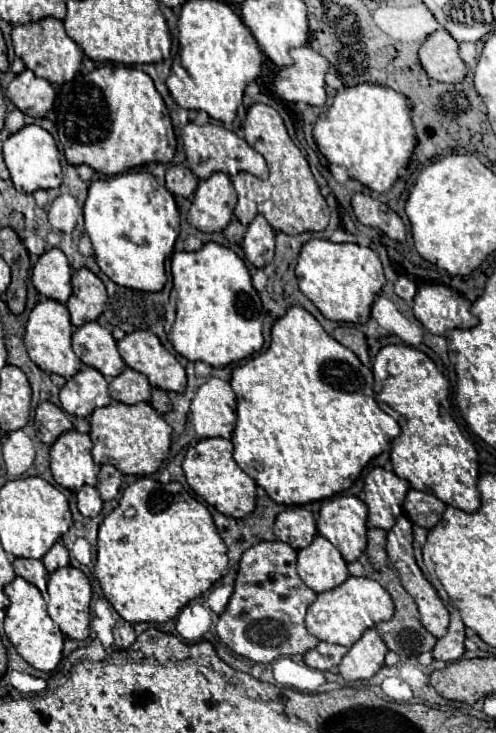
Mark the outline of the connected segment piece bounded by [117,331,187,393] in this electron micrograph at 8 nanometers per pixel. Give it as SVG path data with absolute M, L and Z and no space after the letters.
M133 331L125 335L117 347L127 367L143 373L151 387L175 393L185 391L185 369L151 331Z

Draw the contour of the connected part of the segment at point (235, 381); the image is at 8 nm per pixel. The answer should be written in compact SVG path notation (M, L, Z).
M291 307L273 325L267 351L233 369L231 387L237 395L233 459L279 505L305 505L343 493L355 483L363 467L401 435L399 423L381 411L373 397L371 369L327 335L303 307Z

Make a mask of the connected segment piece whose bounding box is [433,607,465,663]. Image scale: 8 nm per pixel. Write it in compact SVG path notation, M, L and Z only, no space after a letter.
M455 607L449 609L451 613L451 625L449 625L449 631L445 637L437 639L437 645L433 647L433 657L435 659L441 659L441 661L459 661L465 653L465 647L463 647L463 641L465 641L465 625L459 617L459 611Z

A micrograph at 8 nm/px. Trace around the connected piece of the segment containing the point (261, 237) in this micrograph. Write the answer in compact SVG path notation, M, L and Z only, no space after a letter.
M257 215L247 227L243 253L249 263L263 269L273 261L275 255L275 229L265 221L263 215Z

